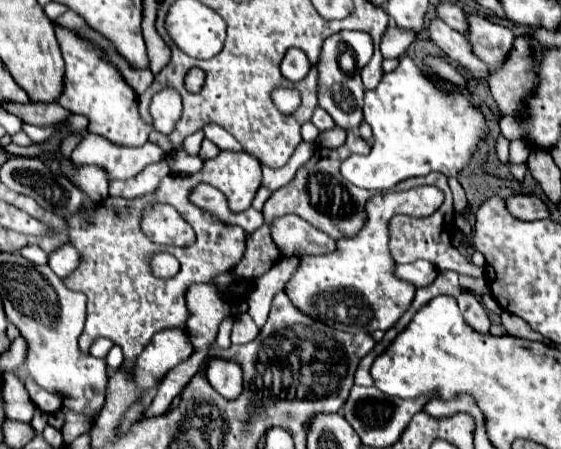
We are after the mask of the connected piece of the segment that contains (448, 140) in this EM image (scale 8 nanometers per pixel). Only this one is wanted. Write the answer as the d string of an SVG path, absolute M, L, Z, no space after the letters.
M401 57L399 67L385 73L377 89L366 91L363 116L373 129L371 153L345 159L341 175L371 191L387 191L403 179L431 171L445 173L447 177L457 175L467 165L479 139L489 133L483 115L473 107L469 95L439 91L409 57Z

